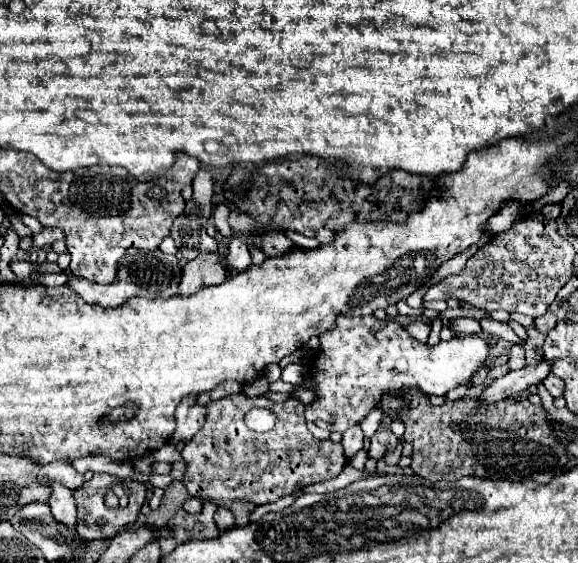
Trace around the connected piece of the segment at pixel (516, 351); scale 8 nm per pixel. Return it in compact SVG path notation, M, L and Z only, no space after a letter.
M514 345L509 355L510 357L507 364L510 370L517 370L525 366L525 351L523 347Z

